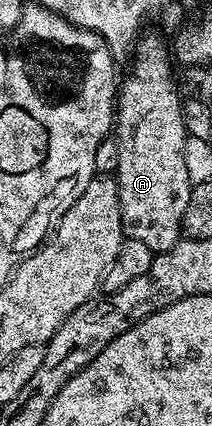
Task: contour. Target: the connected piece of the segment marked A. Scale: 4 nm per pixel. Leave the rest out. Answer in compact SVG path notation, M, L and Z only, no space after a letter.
M142 35L135 45L132 60L133 69L126 80L124 77L120 81L115 97L115 139L119 146L115 179L121 207L121 230L128 239L144 242L156 254L171 250L171 246L182 239L181 219L193 193L193 185L187 178L187 166L183 163L187 135L183 96L177 93L177 84L173 81L175 60L170 45L163 37Z

